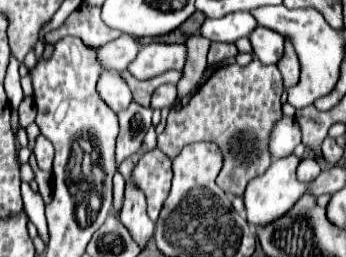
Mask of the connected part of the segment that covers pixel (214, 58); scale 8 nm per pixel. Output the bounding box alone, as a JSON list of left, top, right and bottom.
[208,42,238,66]

